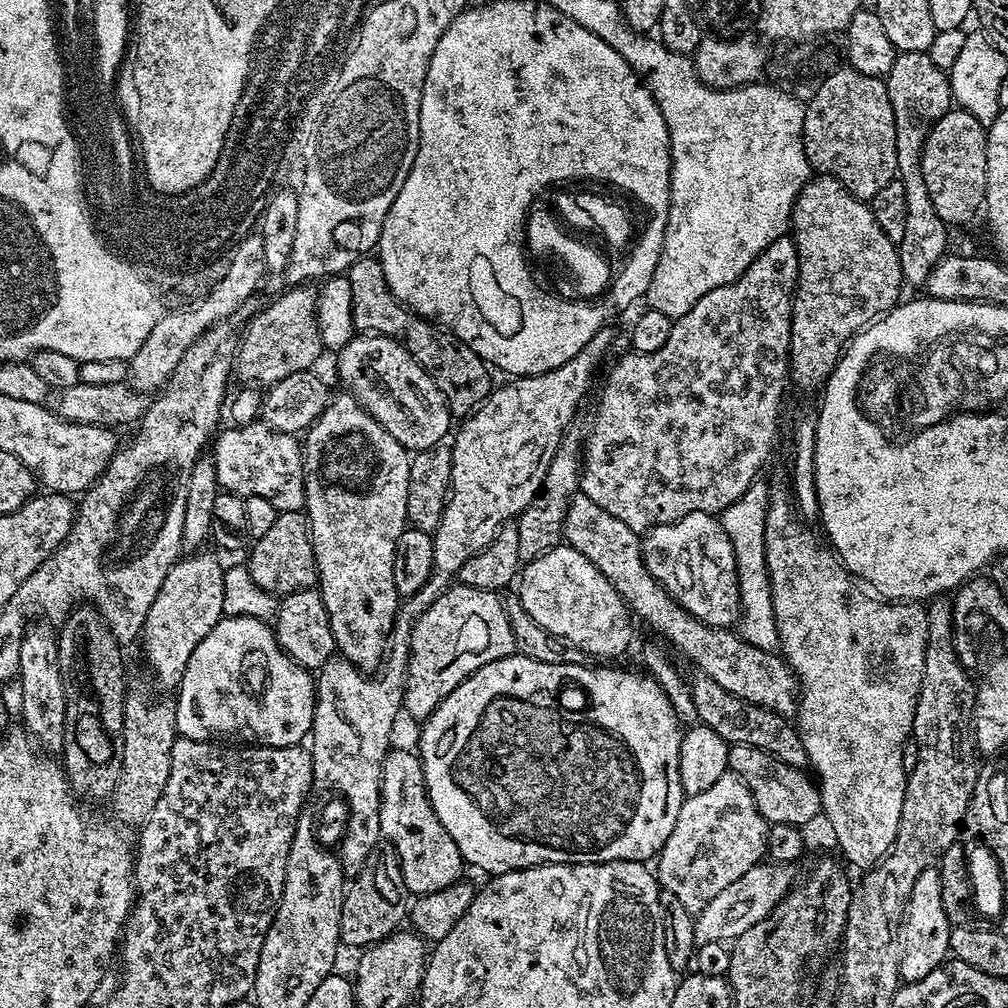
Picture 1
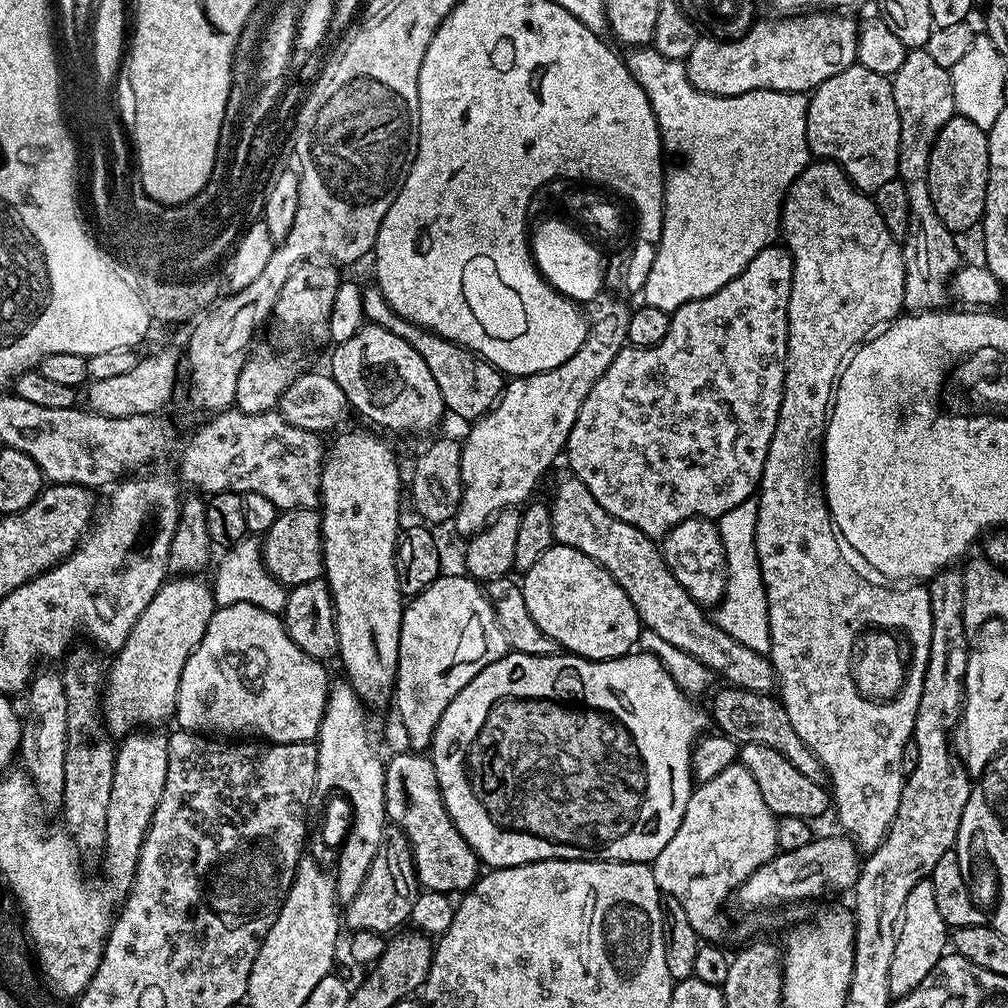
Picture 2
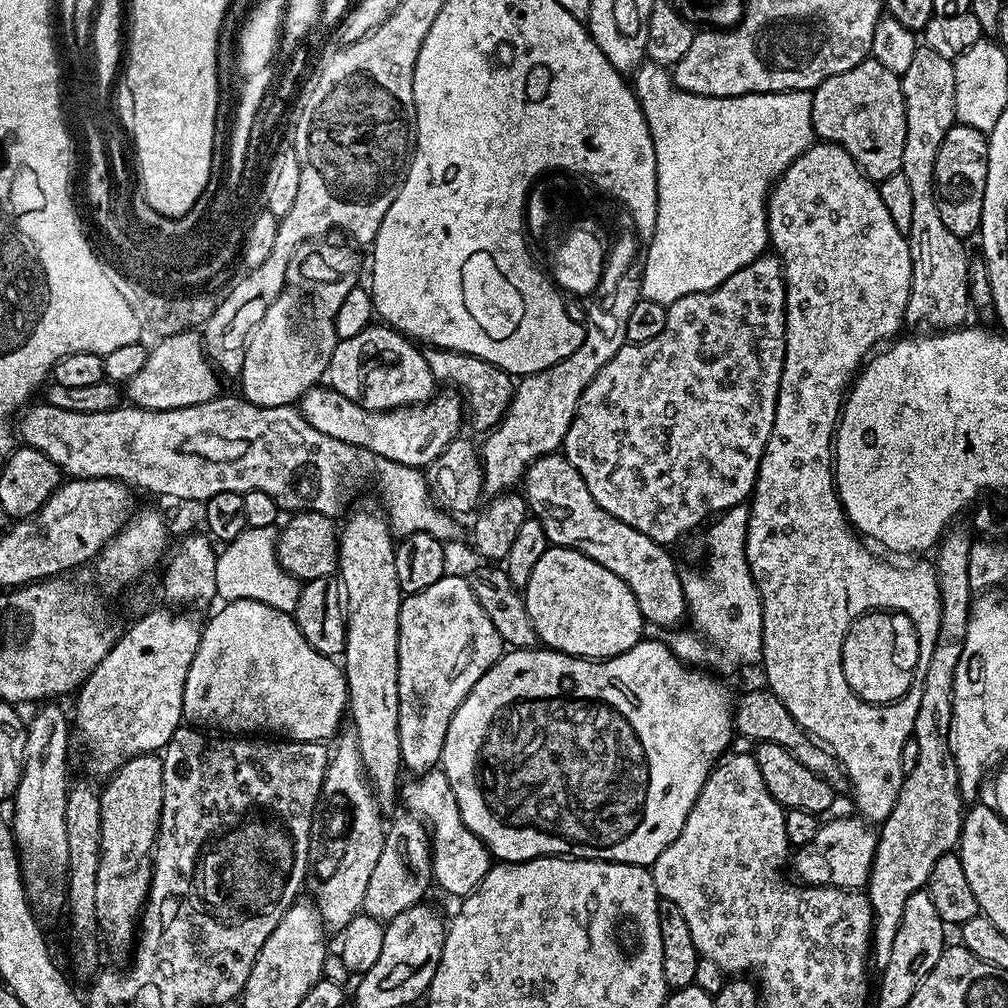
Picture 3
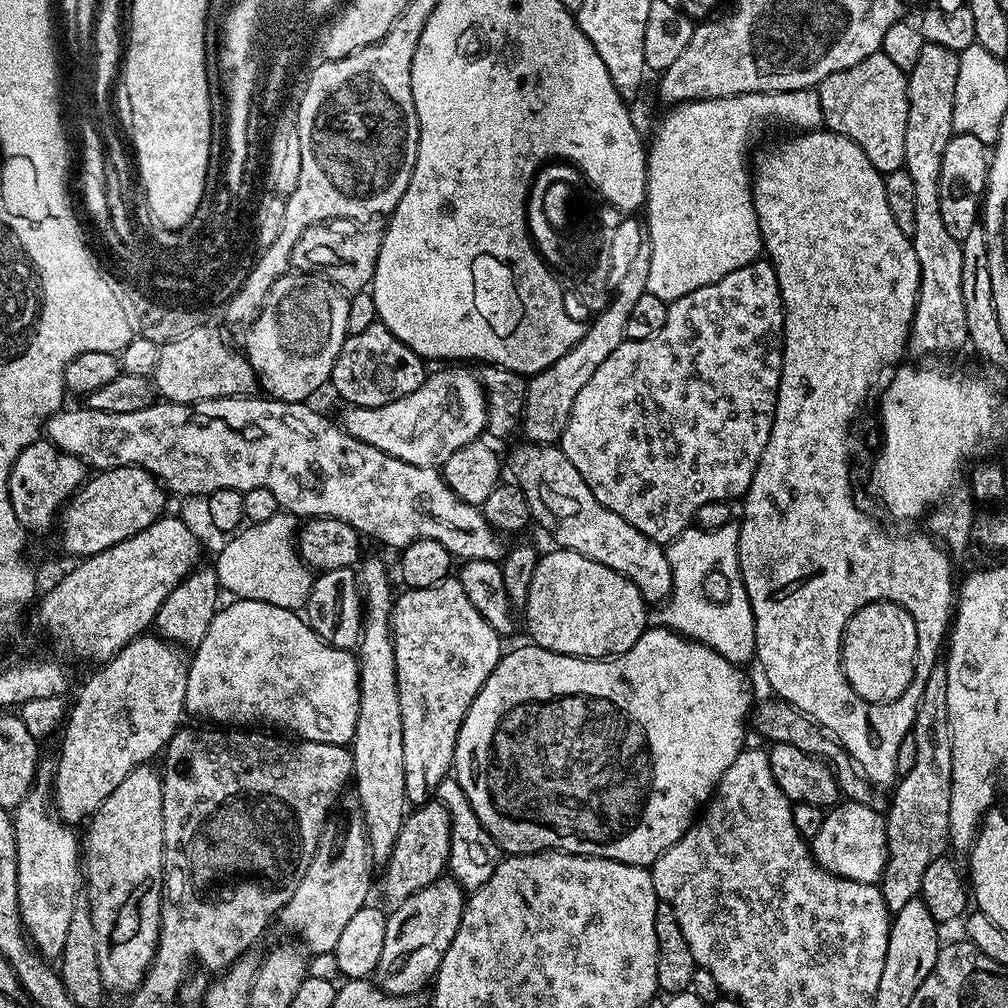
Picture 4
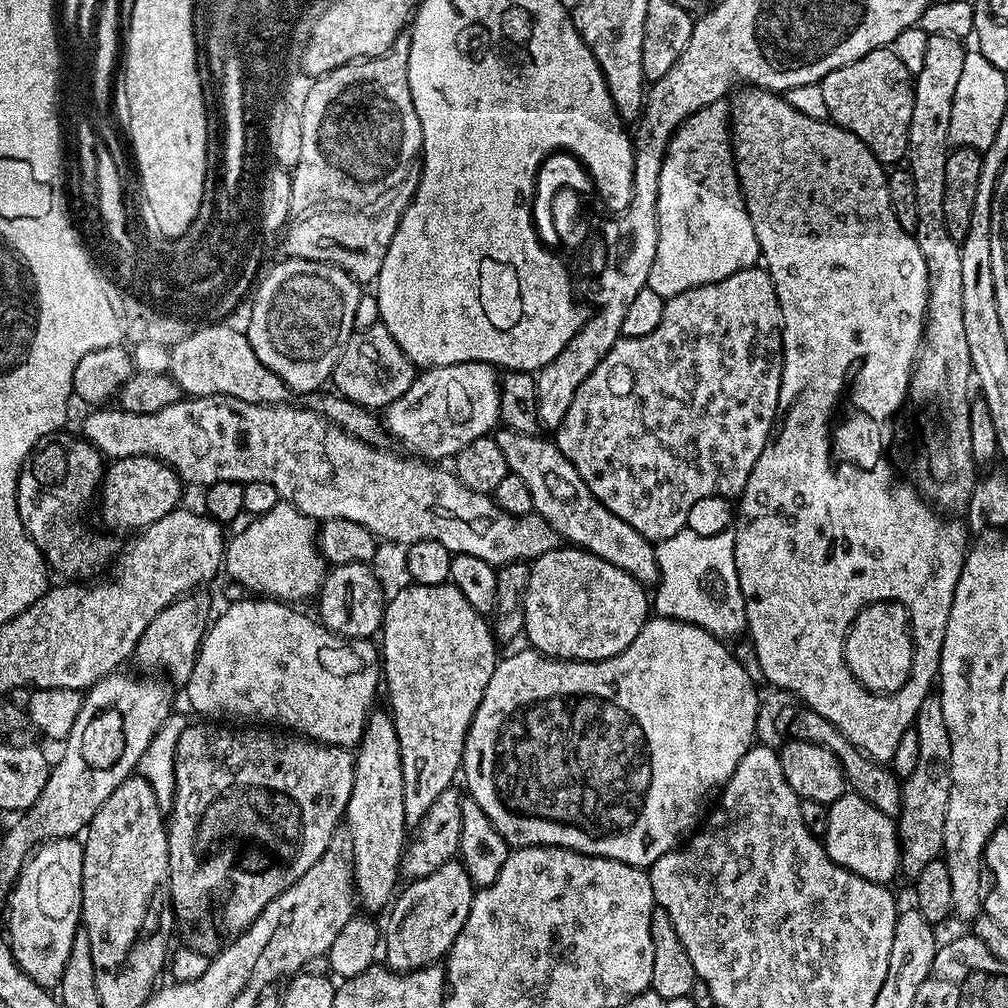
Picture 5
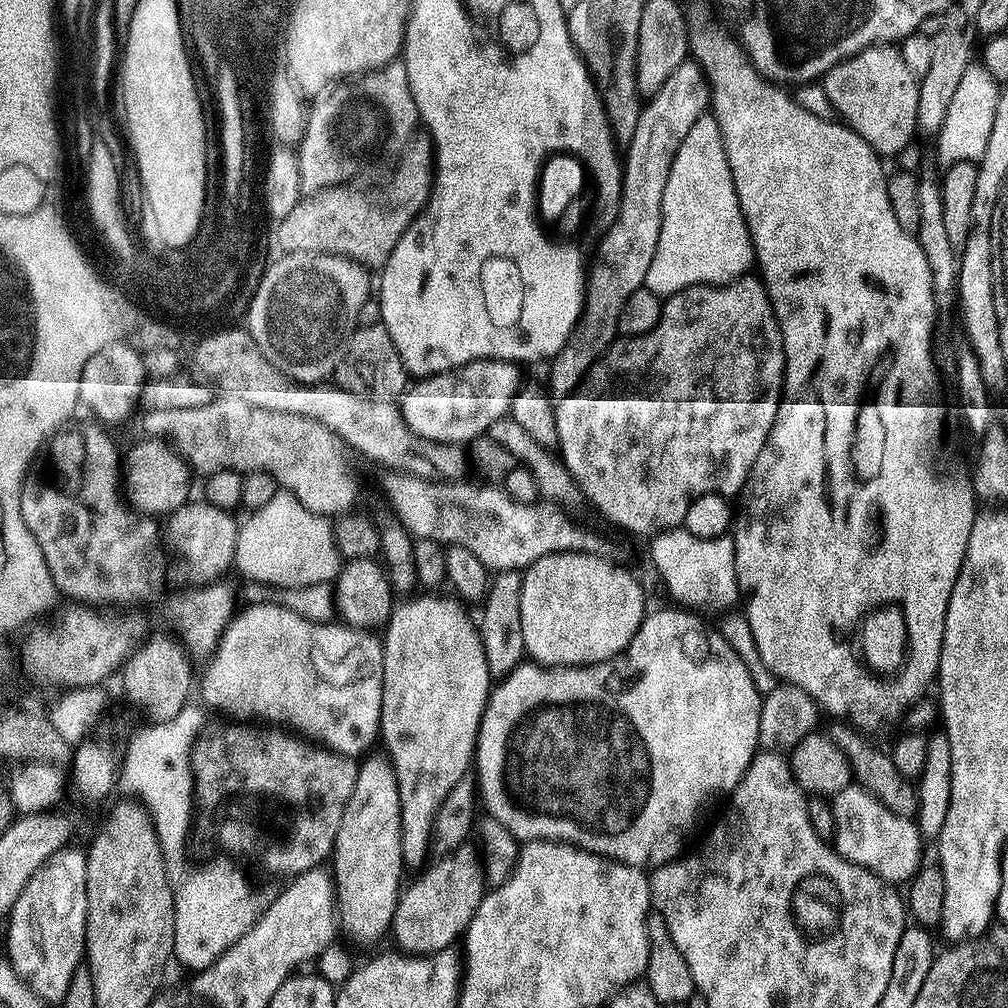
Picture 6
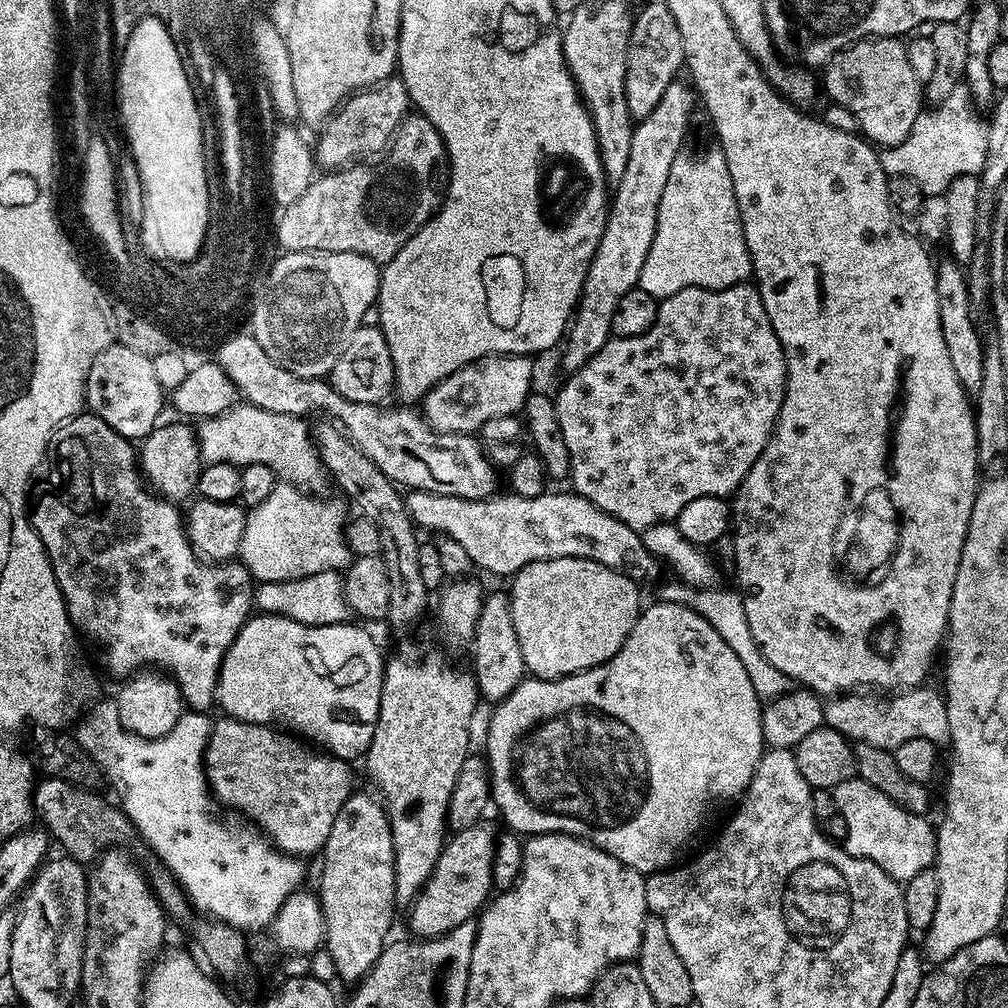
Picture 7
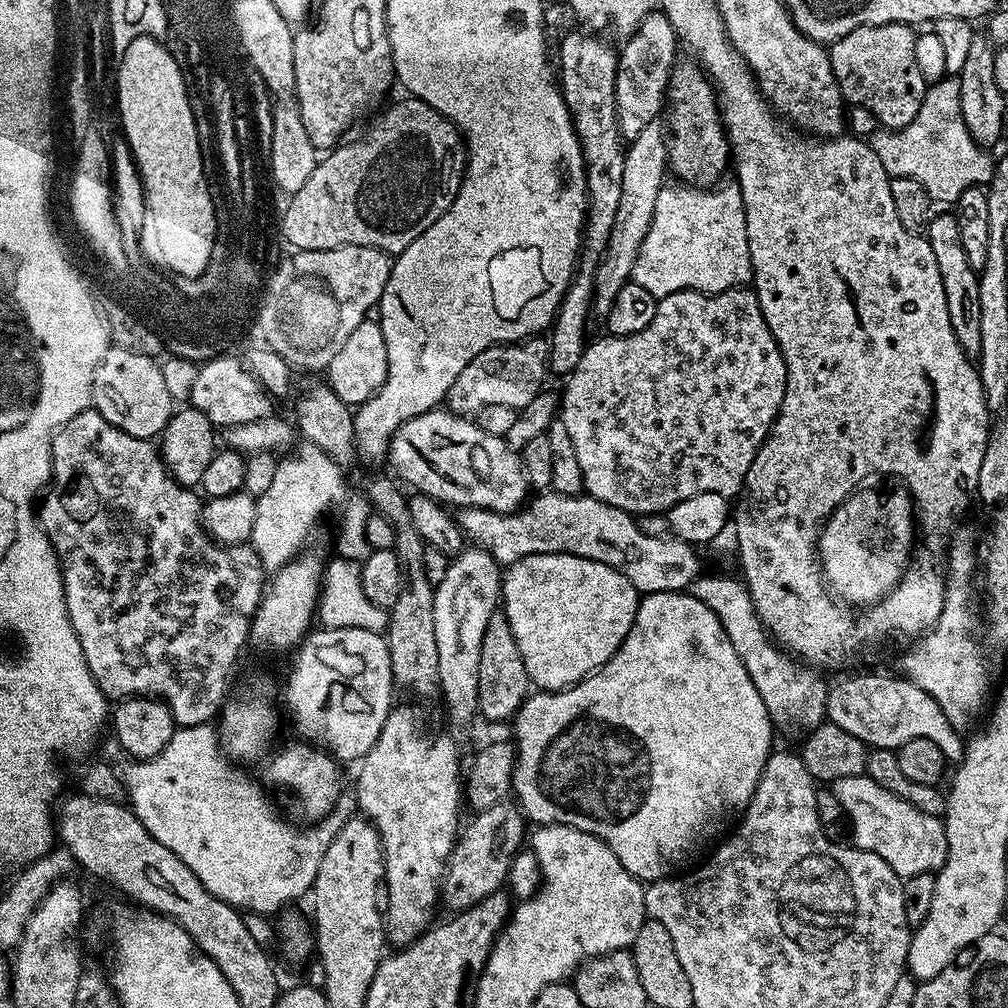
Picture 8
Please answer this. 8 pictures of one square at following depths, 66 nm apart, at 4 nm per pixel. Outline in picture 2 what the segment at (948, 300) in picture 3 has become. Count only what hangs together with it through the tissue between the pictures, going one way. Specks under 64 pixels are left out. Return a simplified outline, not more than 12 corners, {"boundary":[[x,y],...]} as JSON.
{"boundary":[[912,50],[890,78],[910,198],[904,308],[934,312],[961,267],[930,198],[930,150],[957,115],[952,73]]}

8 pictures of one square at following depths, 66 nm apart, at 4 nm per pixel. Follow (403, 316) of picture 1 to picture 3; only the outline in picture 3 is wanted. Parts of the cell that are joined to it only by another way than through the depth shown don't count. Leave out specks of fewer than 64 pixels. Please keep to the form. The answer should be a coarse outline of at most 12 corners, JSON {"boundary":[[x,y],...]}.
{"boundary":[[423,349],[437,385],[466,401],[480,434],[497,428],[514,377],[477,356]]}

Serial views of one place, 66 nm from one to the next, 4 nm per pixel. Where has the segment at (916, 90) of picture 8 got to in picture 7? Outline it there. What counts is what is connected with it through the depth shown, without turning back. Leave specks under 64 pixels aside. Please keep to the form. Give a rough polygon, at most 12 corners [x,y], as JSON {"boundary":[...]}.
{"boundary":[[894,36],[823,65],[828,100],[881,149],[905,142],[922,81]]}

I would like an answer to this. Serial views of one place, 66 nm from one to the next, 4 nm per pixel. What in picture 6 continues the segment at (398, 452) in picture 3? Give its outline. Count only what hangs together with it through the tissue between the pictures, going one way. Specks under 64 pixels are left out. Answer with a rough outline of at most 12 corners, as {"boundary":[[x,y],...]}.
{"boundary":[[472,360],[401,397],[412,433],[469,445],[522,386],[509,361]]}

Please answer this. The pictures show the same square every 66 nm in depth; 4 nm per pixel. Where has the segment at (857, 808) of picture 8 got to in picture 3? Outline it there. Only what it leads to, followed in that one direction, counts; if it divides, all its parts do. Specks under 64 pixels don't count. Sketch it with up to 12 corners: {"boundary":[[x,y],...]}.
{"boundary":[[855,815],[821,823],[795,849],[809,886],[860,890],[877,829]]}

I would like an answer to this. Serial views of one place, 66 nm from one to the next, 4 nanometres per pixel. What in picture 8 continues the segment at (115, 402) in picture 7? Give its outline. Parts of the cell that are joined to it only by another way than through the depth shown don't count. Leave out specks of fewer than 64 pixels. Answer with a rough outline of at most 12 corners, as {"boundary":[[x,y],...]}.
{"boundary":[[118,348],[94,370],[90,404],[143,440],[174,411],[161,365]]}

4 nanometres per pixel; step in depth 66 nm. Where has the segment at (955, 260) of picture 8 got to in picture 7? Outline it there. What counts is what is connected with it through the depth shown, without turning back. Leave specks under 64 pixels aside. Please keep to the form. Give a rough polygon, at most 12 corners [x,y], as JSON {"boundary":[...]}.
{"boundary":[[936,264],[942,338],[969,393],[982,382],[976,329],[965,269]]}

